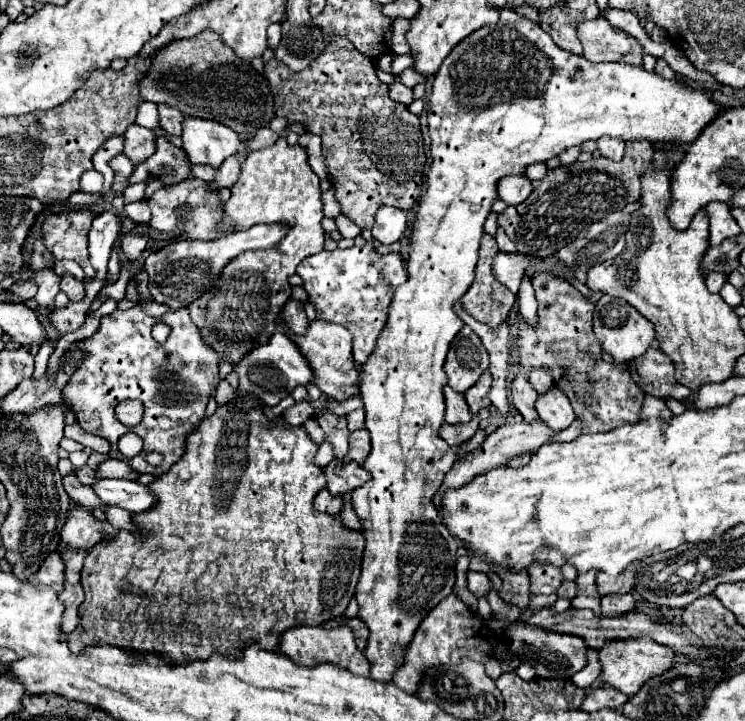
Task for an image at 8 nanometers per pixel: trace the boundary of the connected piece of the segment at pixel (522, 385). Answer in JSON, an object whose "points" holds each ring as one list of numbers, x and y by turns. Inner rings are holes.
{"points":[[518,366,518,374,512,382,510,392,512,392,512,402,514,402,516,410,524,416,524,420,528,420,528,422,536,420,538,414,536,414,534,402,536,402,538,394,536,394,536,390,532,390,532,384,528,382,528,376,524,374,524,370,520,370,520,366]]}

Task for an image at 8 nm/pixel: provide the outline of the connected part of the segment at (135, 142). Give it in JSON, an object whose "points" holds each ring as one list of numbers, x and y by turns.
{"points":[[131,124,124,134,124,150,123,153,134,162,140,164,142,160,146,160,148,156,154,154,154,134,152,130]]}

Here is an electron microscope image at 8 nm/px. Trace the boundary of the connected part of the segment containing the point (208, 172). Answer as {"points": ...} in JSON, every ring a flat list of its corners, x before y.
{"points":[[192,164,192,176,194,178,202,178,202,180,206,180,206,182,212,182,214,178,216,178,216,168,212,168,212,166,196,166,196,164]]}

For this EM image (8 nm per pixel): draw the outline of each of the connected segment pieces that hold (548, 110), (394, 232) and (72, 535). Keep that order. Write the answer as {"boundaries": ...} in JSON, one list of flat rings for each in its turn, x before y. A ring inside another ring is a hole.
{"boundaries":[[[504,8,500,16,514,16,512,32,508,26,482,26,472,36,458,42,434,74,428,108,432,163,428,190,418,204,412,230,408,280,394,292,388,322,378,338,376,350,364,364,364,378,360,382,366,428,372,436,372,450,364,468,370,472,372,480,352,492,354,512,360,518,366,536,356,600,360,606,358,618,362,618,370,630,368,646,364,650,372,666,370,676,380,682,392,680,392,674,402,664,404,646,412,640,420,620,452,592,456,580,454,566,458,560,458,540,444,528,438,510,432,506,432,496,440,490,446,472,456,462,456,450,442,442,438,434,444,424,442,388,448,382,444,358,450,350,450,342,464,326,452,312,452,304,462,298,472,284,484,220,492,210,492,202,498,198,496,182,508,174,524,174,528,164,546,162,572,146,580,146,586,140,598,140,600,136,690,144,720,110,704,88,664,80,640,66,616,62,592,64,584,56,558,48,536,22,518,12]],[[382,206,376,212,374,226,372,226,372,236,380,244,392,244,392,242,400,240,404,230,406,230,406,214,400,208]],[[72,506,68,510,66,524,60,532,60,548,72,546,90,550,96,542,102,540,102,536,114,536,116,528,108,522,100,522,88,508,84,506]]]}

